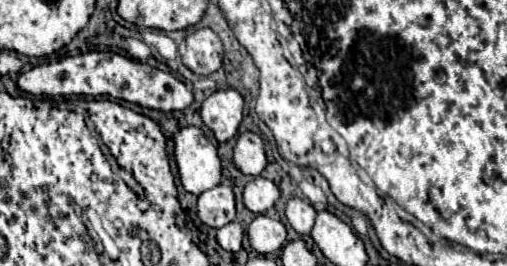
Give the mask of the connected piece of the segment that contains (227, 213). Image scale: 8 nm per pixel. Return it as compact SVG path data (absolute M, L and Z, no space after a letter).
M220 184L198 196L196 214L208 228L222 228L236 216L236 202L232 188Z

